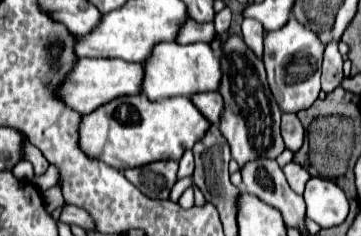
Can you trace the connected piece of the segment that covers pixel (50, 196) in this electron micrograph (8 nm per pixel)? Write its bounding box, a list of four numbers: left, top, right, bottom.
[42,187,64,215]

